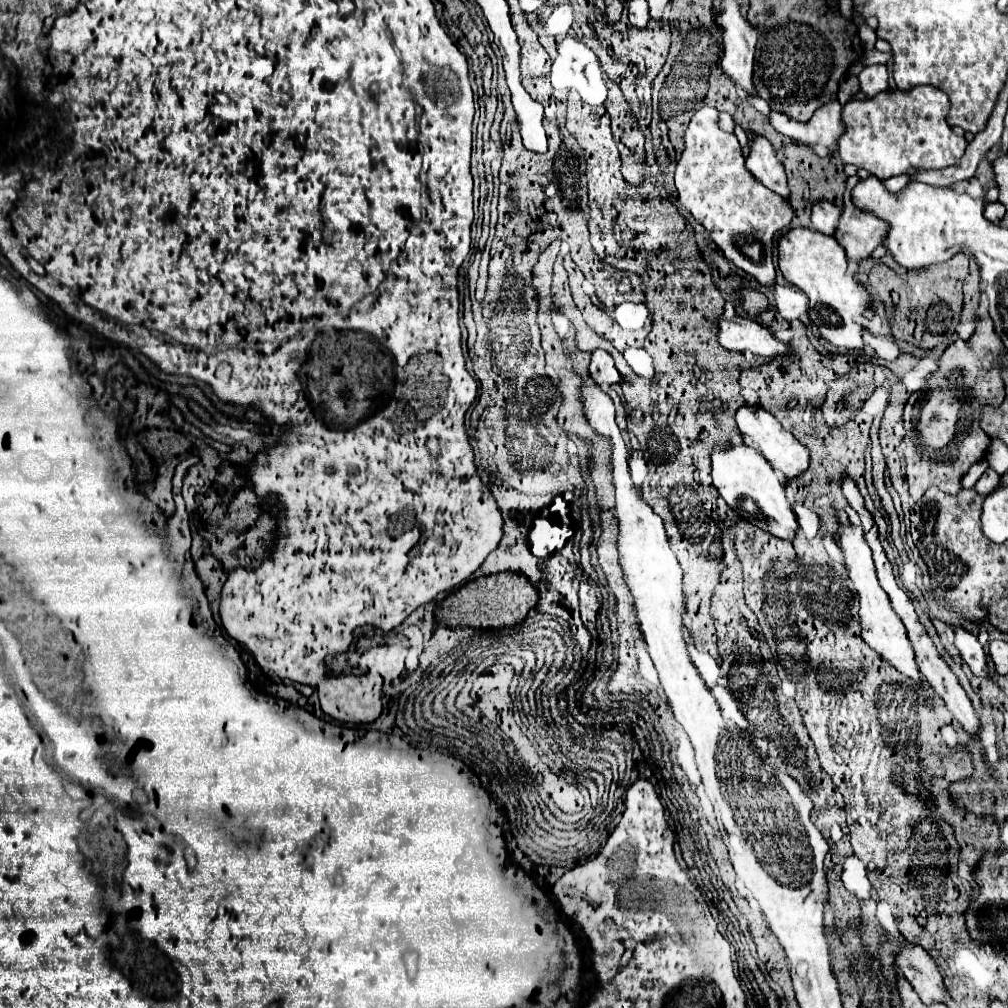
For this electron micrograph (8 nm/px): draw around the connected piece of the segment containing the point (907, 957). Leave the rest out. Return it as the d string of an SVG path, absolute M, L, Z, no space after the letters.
M915 945L905 947L897 957L897 967L925 1003L947 1001L947 987L943 983L939 967L925 949Z

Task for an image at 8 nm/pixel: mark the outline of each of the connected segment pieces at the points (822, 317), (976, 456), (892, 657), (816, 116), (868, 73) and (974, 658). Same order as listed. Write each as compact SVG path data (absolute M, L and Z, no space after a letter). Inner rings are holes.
M807 227L791 229L779 239L779 269L789 283L799 287L809 297L809 317L819 327L825 341L847 351L863 349L863 325L857 317L863 317L863 313L871 309L873 299L857 275L849 271L845 249L835 237L821 235ZM831 313L841 317L841 325L829 323Z
M989 313L975 317L975 333L969 341L951 343L937 363L937 371L927 377L927 389L909 397L905 405L903 425L905 425L905 477L909 493L915 501L923 497L929 487L939 487L949 495L961 491L961 479L969 467L985 459L991 437L979 427L979 417L985 407L997 409L1005 397L1005 385L1001 381L999 357L1003 353L1003 343L993 329ZM919 437L927 443L925 447L915 443Z
M841 525L839 533L835 535L843 557L847 561L847 569L849 569L849 577L859 593L861 605L859 605L859 615L861 615L861 627L863 627L863 639L867 641L867 645L881 655L883 661L887 661L891 667L895 667L901 675L907 675L907 679L913 679L917 685L923 683L923 675L915 663L915 651L909 643L909 637L905 635L905 625L901 623L899 615L893 611L891 601L887 597L887 593L881 589L879 581L877 581L877 573L875 573L875 565L871 559L871 549L863 539L863 531L861 525Z
M839 101L825 103L825 107L819 107L807 123L793 121L783 113L773 113L773 111L769 123L779 133L795 139L801 145L807 145L819 157L833 155L833 151L837 151L839 137L845 133Z
M869 65L869 67L863 67L863 71L859 73L861 91L867 93L869 97L875 97L877 93L885 91L889 87L887 79L889 79L889 73L885 65Z
M955 629L955 647L959 649L963 661L969 665L971 673L989 679L989 657L975 635L965 629Z

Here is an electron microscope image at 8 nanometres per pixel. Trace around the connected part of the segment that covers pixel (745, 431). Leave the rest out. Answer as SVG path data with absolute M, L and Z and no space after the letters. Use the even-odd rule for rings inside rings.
M743 405L737 411L737 427L741 431L741 435L745 437L747 445L753 447L755 451L759 451L773 469L781 471L787 477L799 477L801 473L807 471L809 467L809 449L805 445L801 445L789 431L783 429L783 425L765 409L761 407L751 407L751 405Z

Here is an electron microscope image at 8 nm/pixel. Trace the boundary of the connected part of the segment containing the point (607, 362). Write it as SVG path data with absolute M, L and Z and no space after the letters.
M603 349L593 351L591 363L589 363L589 377L597 385L601 385L601 383L613 385L613 383L619 383L619 379L621 379L619 371L613 365L613 357L607 351L603 351Z

